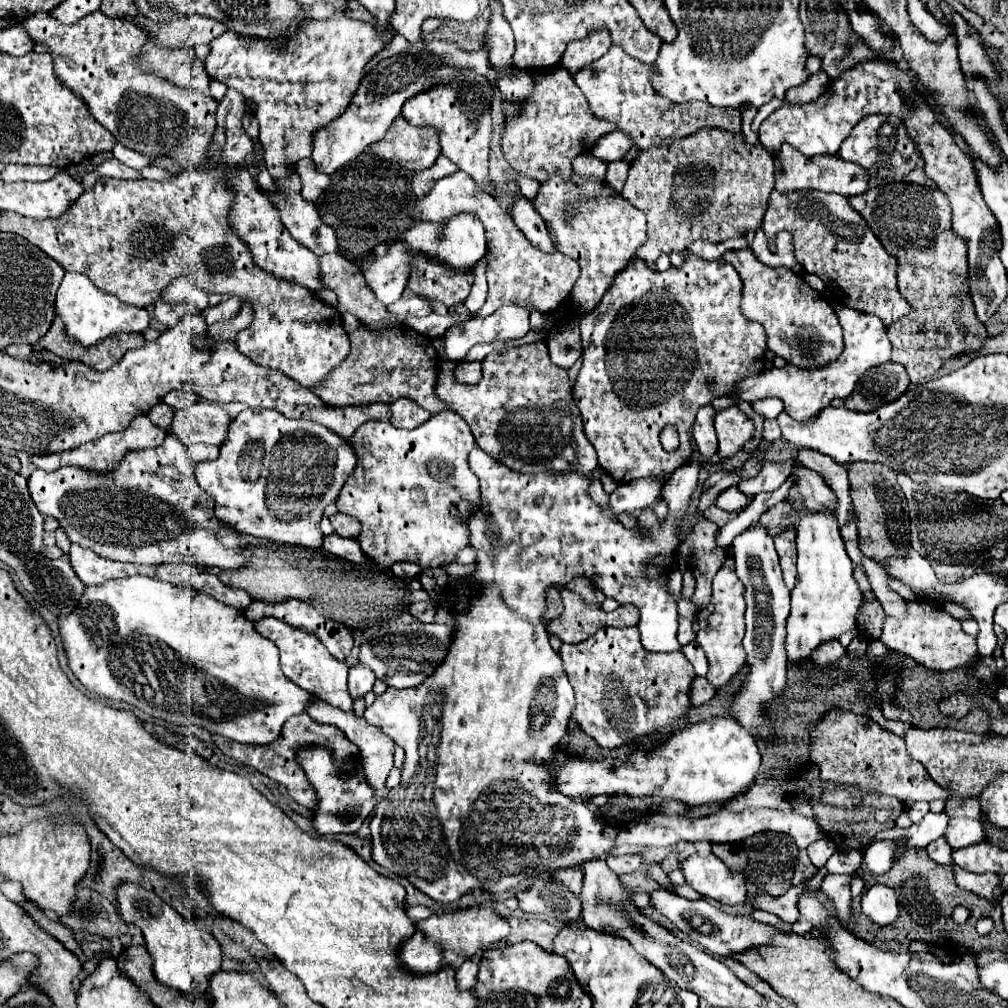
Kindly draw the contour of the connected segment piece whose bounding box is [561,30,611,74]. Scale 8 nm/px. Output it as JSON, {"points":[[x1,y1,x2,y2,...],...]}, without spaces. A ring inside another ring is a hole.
{"points":[[595,30,591,32,591,36,587,36,585,40,577,40,571,42,567,46,565,58,563,58,563,68,567,68,567,72,577,74,581,68,591,66,595,60,599,60,611,46,611,36,607,30]]}

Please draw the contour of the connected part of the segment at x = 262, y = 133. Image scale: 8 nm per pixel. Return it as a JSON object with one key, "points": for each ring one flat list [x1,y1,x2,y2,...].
{"points":[[343,12,329,20,311,20,297,32,277,38,253,38,251,46,243,46,239,34,225,30,209,46,211,52,203,60,207,74,257,104,259,142,273,178,285,178,287,164,311,156,315,132,347,110,365,64,383,48,369,24,351,20]]}

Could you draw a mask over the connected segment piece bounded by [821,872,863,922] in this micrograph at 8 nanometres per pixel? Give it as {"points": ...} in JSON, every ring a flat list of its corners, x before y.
{"points":[[863,872,855,874,831,874,823,880,821,890,835,906,835,916,839,922,853,922,851,912,851,880,863,878]]}

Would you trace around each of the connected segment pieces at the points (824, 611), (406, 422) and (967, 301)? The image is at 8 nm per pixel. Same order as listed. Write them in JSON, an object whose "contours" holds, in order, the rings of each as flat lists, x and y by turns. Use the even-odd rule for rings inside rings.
{"contours":[[[805,512,797,524,797,584,791,592,791,614,787,618,785,650,791,660,805,660,811,652,843,632,855,632,855,614,863,602,853,578,853,564,845,552,837,520,827,512]],[[395,400,395,404,391,404,389,408,391,408,389,422,395,428,403,428,403,430,417,428,419,424,431,418,431,414,425,408,419,408,419,404,415,404,413,400]],[[895,182,895,184,885,184,871,188,859,196,851,196,849,204,867,220,869,228,875,232,875,236,881,240,885,250,895,256,897,260,897,288,901,296,909,302,911,310,899,318,895,324,887,328,887,336,893,344,893,354,891,360,899,362,907,368,911,382,923,382,929,380,937,370,949,360,951,356,957,354,967,354,967,352,977,352,985,340,987,340,987,330,985,326,977,320,973,302,969,296,969,280,967,280,967,244,959,236,953,234,951,230,951,206,949,200,943,192,937,188,923,188,919,184,905,184,905,182]]]}

